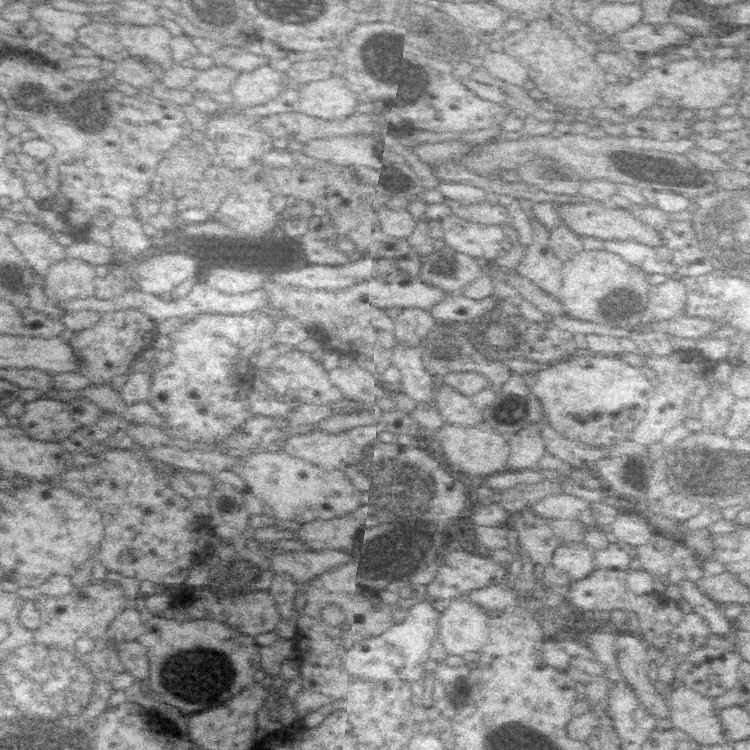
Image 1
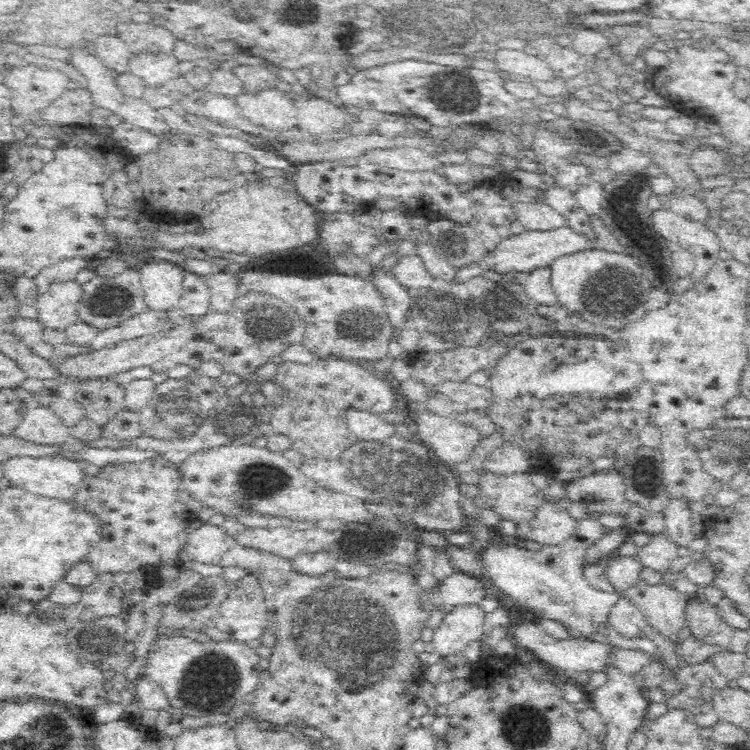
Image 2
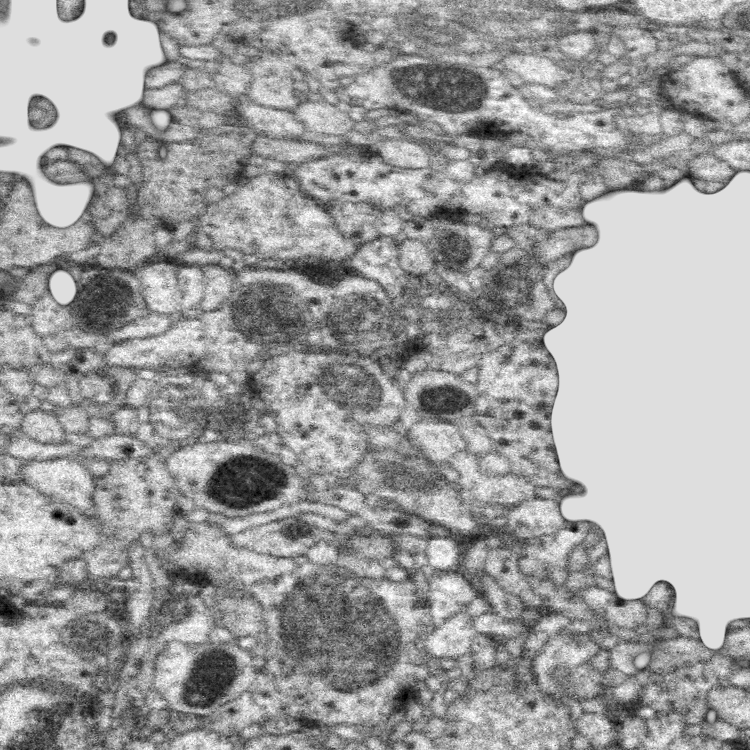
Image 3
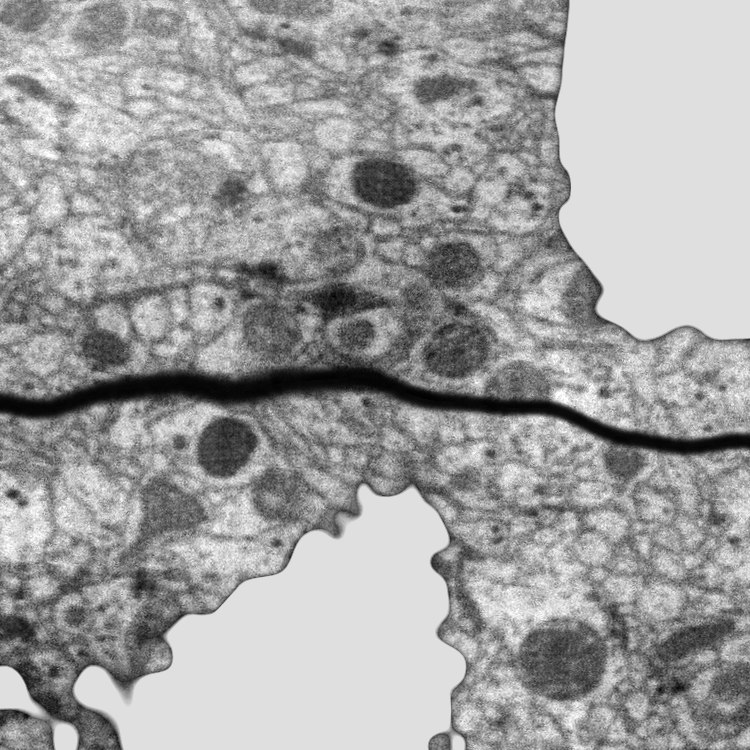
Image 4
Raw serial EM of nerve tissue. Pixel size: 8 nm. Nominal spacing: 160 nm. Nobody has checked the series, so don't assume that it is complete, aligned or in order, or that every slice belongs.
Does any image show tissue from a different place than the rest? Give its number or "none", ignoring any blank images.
none

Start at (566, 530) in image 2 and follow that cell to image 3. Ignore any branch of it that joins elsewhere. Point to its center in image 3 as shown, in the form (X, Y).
(536, 517)

